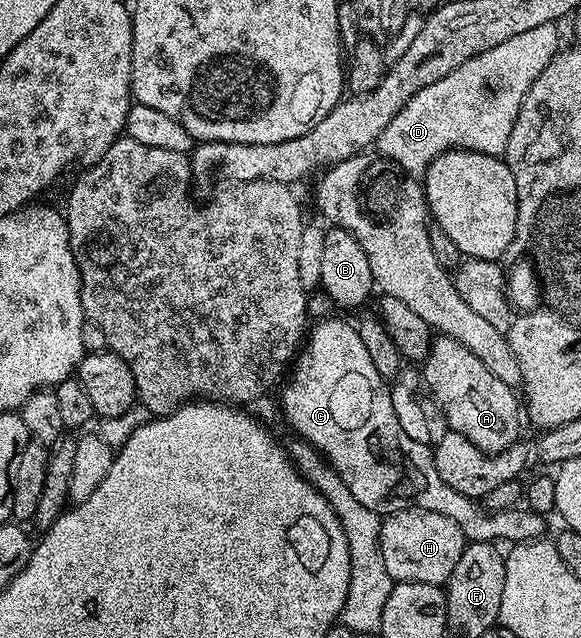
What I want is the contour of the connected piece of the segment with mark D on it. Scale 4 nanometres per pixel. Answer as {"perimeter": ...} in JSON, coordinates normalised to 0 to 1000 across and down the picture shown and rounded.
{"perimeter":[[[950,34],[910,44],[910,50],[897,50],[869,69],[814,88],[752,132],[718,144],[652,210],[651,240],[682,254],[704,276],[733,273],[738,257],[768,235],[871,243],[876,207],[883,207],[904,144],[917,138],[917,125],[966,77],[962,44]]]}

